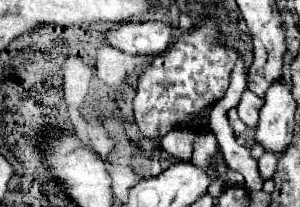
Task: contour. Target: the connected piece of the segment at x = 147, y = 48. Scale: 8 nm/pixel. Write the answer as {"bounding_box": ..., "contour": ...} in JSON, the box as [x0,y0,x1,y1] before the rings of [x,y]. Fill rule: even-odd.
{"bounding_box":[109,22,171,56],"contour":[[[169,22],[125,24],[109,34],[109,44],[127,54],[157,56],[171,46],[171,24]]]}

